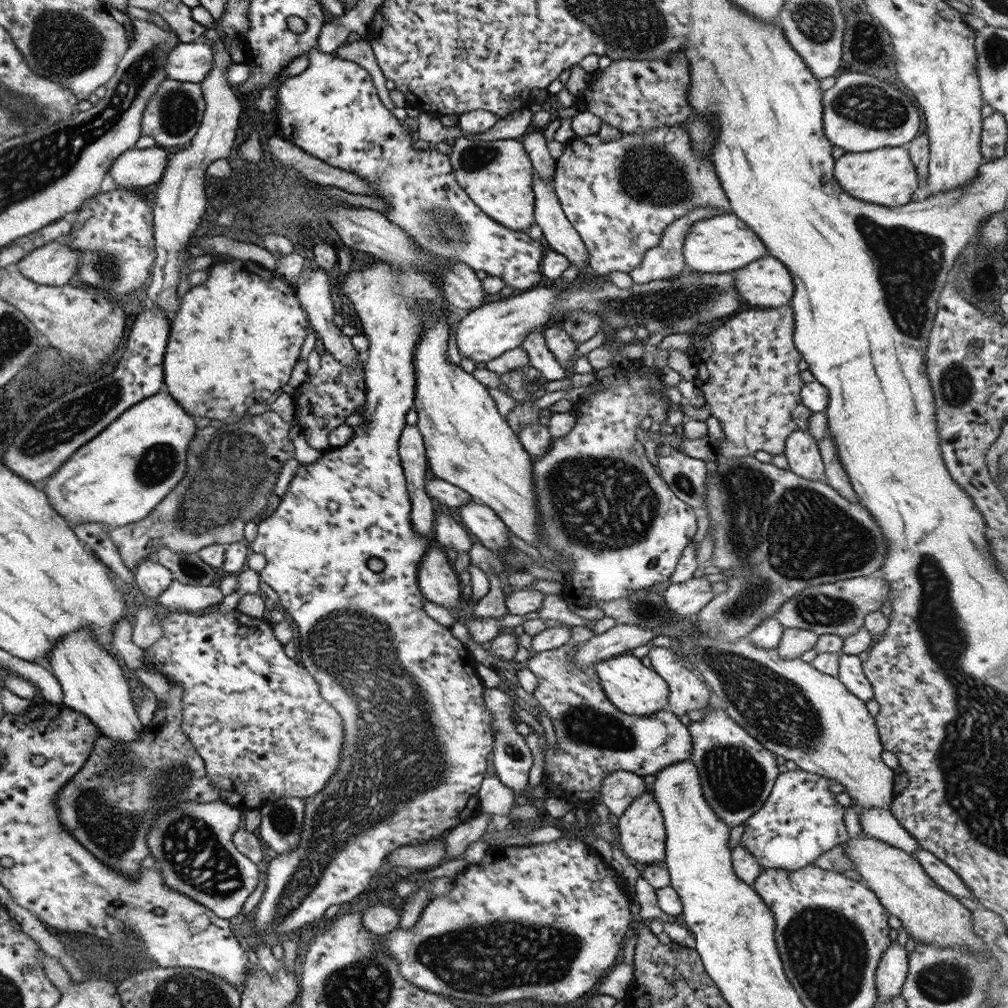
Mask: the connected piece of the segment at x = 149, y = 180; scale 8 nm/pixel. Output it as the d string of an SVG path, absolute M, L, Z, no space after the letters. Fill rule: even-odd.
M157 145L126 150L109 165L108 174L112 178L110 186L135 190L155 184L163 176L169 156L163 147Z

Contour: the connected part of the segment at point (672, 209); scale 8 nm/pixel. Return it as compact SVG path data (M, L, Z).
M657 126L649 134L622 134L619 140L601 142L597 133L575 136L563 145L556 161L552 187L560 207L583 242L588 254L588 266L594 274L628 273L640 262L645 250L655 248L665 227L698 206L714 208L717 215L730 212L726 194L714 172L712 162L694 153L687 131L682 126Z

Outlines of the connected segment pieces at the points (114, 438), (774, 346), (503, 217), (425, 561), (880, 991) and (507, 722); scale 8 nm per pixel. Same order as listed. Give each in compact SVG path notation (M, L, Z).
M169 393L152 394L124 410L99 434L65 459L49 476L49 481L37 486L46 494L54 512L62 516L69 526L94 522L106 524L111 528L137 522L147 516L183 479L186 471L186 450L196 431L191 415L177 404Z
M788 305L771 309L753 308L735 314L722 326L695 342L693 361L698 367L697 387L702 391L704 404L717 418L725 435L723 443L716 443L714 451L727 458L753 455L757 450L772 456L784 452L784 442L794 430L806 430L812 412L801 404L799 393L804 382L799 377L797 362L802 356L792 341L794 318Z
M455 138L450 142L448 160L453 177L463 192L491 220L511 231L527 232L534 223L534 196L531 190L534 171L522 143Z
M437 544L427 547L422 554L416 576L424 600L447 610L459 609L461 582L444 550Z
M895 942L881 953L874 974L874 986L876 988L876 1004L878 1007L892 996L901 992L906 972L908 969L908 955L903 947Z
M484 686L483 702L486 706L485 710L492 716L490 727L494 730L492 752L489 756L489 771L495 773L495 776L517 796L529 789L527 774L529 774L529 768L531 768L531 753L529 753L527 745L525 745L525 737L515 730L516 717L511 720L513 700L507 698L505 693L498 688L490 689Z

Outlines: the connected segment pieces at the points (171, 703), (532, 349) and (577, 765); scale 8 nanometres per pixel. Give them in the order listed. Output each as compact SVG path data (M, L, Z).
M173 685L164 700L156 704L152 720L142 735L126 748L134 768L130 773L112 773L110 748L114 742L99 735L92 744L85 764L62 786L54 803L64 829L93 858L129 880L138 877L139 862L148 855L146 836L152 822L178 802L213 802L218 800L214 782L207 778L202 759L182 731L182 686Z
M530 330L530 334L523 339L520 347L528 354L530 366L540 372L543 380L549 383L559 383L563 380L564 370L547 350L541 331Z
M569 642L557 649L532 653L526 660L526 668L535 675L537 680L537 686L531 692L531 696L539 704L539 708L545 711L555 736L555 745L547 745L542 749L544 758L541 791L543 796L563 798L572 804L598 802L600 782L613 770L624 770L644 777L655 774L670 764L689 760L692 751L691 735L687 727L681 724L675 715L663 712L662 709L656 710L653 714L637 717L619 712L600 688L593 665L572 666L574 652L576 650Z

